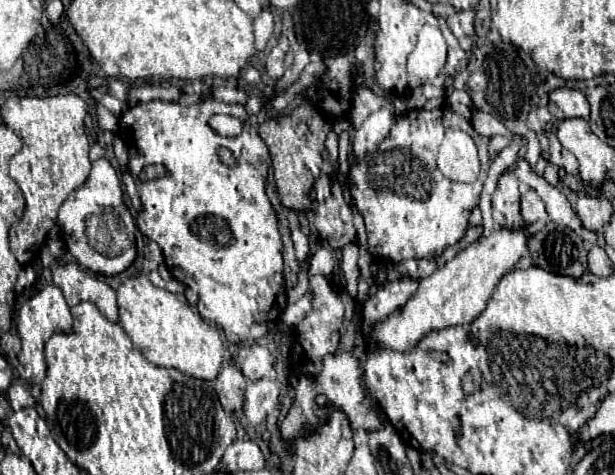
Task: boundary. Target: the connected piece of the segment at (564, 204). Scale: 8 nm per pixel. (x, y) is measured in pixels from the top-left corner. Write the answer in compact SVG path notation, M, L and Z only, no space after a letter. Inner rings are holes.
M525 160L519 162L519 168L515 170L515 176L517 176L521 182L529 184L529 186L537 192L537 196L543 200L543 204L545 204L545 208L547 208L549 218L551 218L555 224L567 226L567 228L575 230L583 240L589 240L589 242L597 244L597 234L591 234L589 230L583 230L583 224L579 222L575 210L573 210L573 206L569 204L569 200L565 198L565 194L563 194L561 190L553 188L551 184L547 184L545 178L537 176Z

